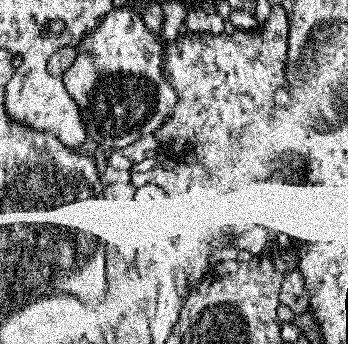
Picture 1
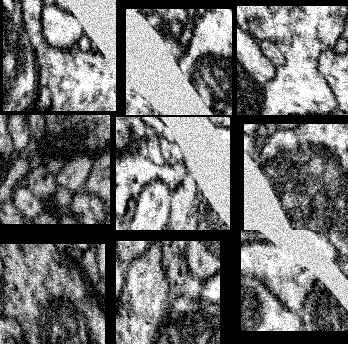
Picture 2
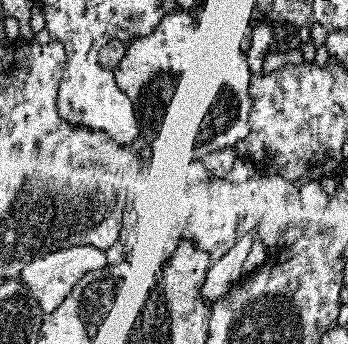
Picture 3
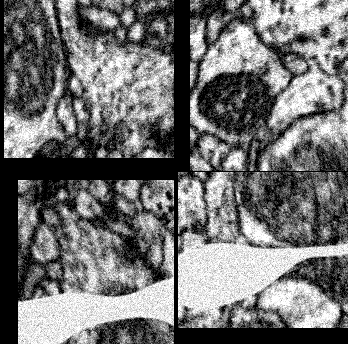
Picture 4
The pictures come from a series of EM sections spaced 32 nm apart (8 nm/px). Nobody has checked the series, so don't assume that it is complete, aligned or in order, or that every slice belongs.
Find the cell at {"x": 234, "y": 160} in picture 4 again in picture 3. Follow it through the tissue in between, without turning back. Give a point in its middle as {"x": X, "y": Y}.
{"x": 196, "y": 170}

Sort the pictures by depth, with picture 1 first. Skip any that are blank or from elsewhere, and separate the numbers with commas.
1, 4, 3, 2

